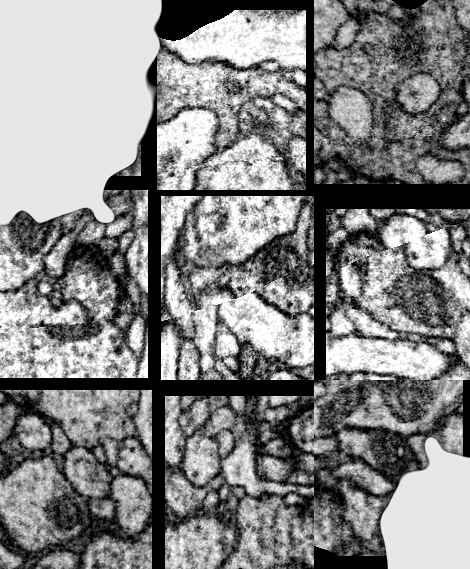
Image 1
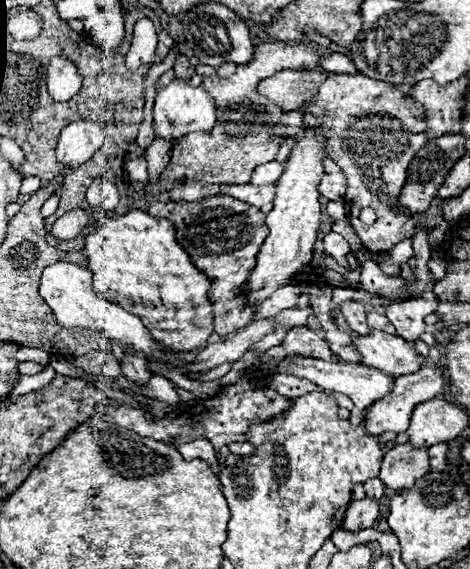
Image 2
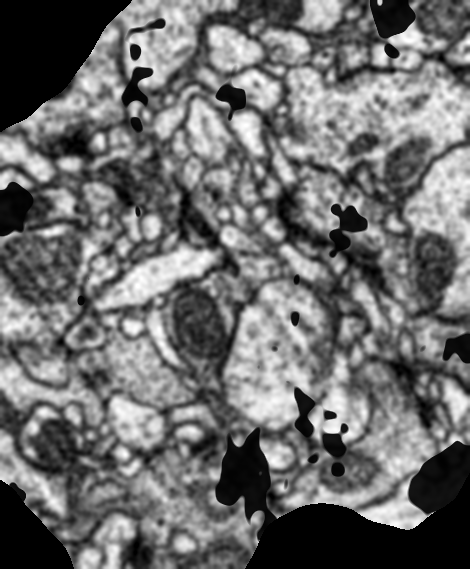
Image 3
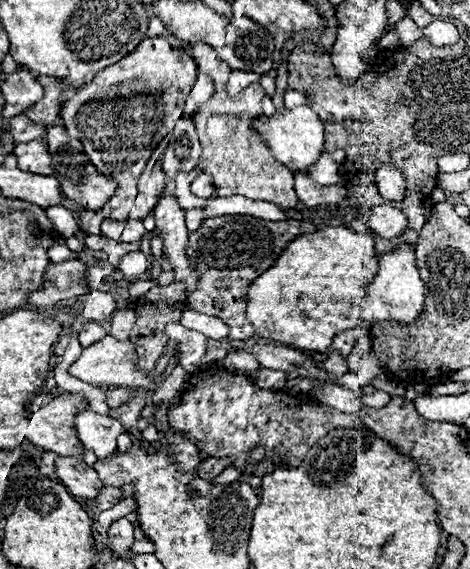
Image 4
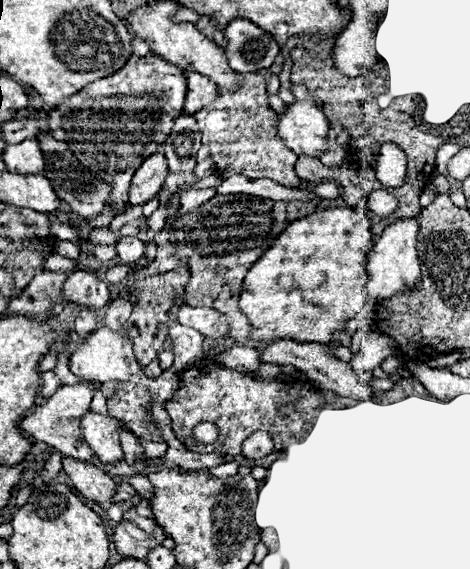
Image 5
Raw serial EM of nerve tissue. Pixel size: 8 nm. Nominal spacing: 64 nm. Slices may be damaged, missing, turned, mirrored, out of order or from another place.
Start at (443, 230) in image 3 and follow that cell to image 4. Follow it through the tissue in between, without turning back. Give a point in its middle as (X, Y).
(348, 535)

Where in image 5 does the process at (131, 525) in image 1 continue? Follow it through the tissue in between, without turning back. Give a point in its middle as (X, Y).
(58, 424)

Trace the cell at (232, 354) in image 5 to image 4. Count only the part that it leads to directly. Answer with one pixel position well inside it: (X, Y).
(236, 362)

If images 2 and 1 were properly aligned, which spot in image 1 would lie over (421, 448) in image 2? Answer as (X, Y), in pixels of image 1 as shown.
(101, 488)

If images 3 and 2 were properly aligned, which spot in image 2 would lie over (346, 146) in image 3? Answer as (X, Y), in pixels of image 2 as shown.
(288, 454)

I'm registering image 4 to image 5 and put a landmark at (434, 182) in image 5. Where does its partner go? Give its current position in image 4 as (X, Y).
(437, 196)

